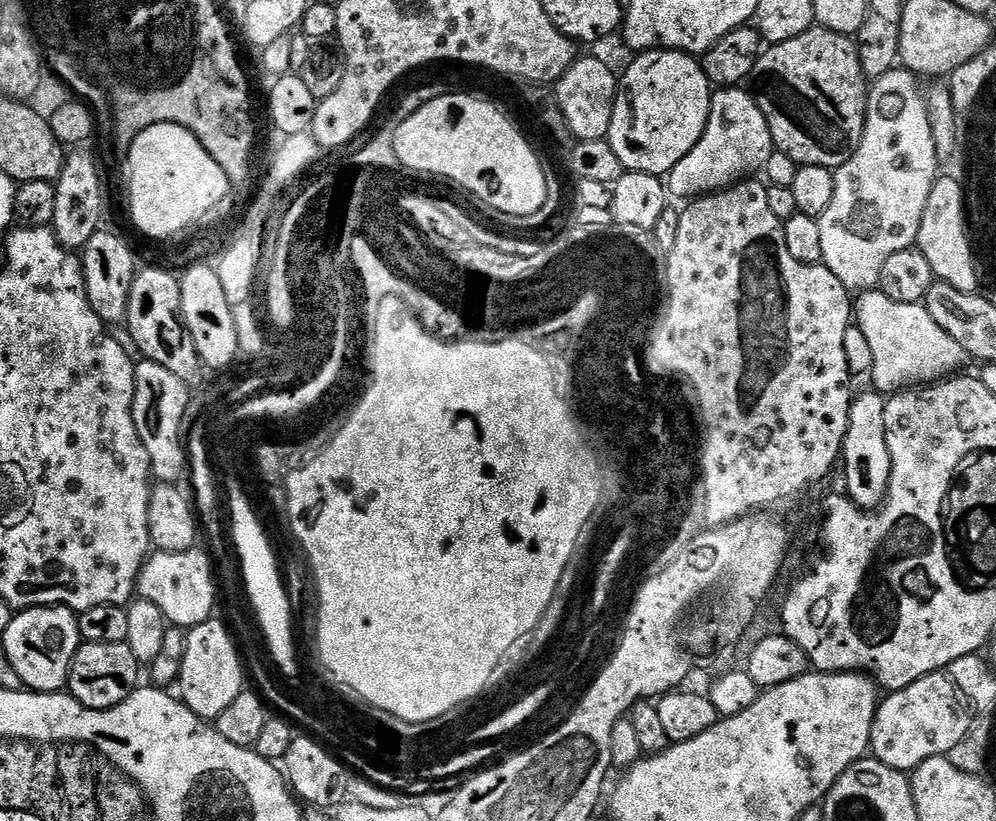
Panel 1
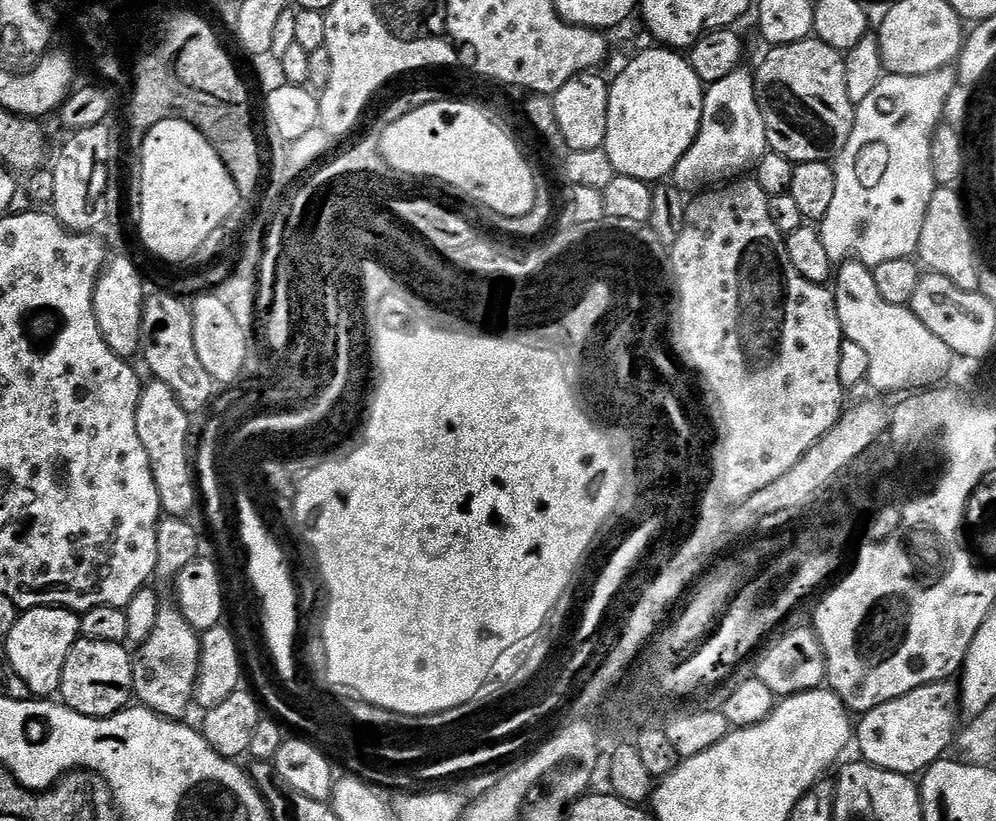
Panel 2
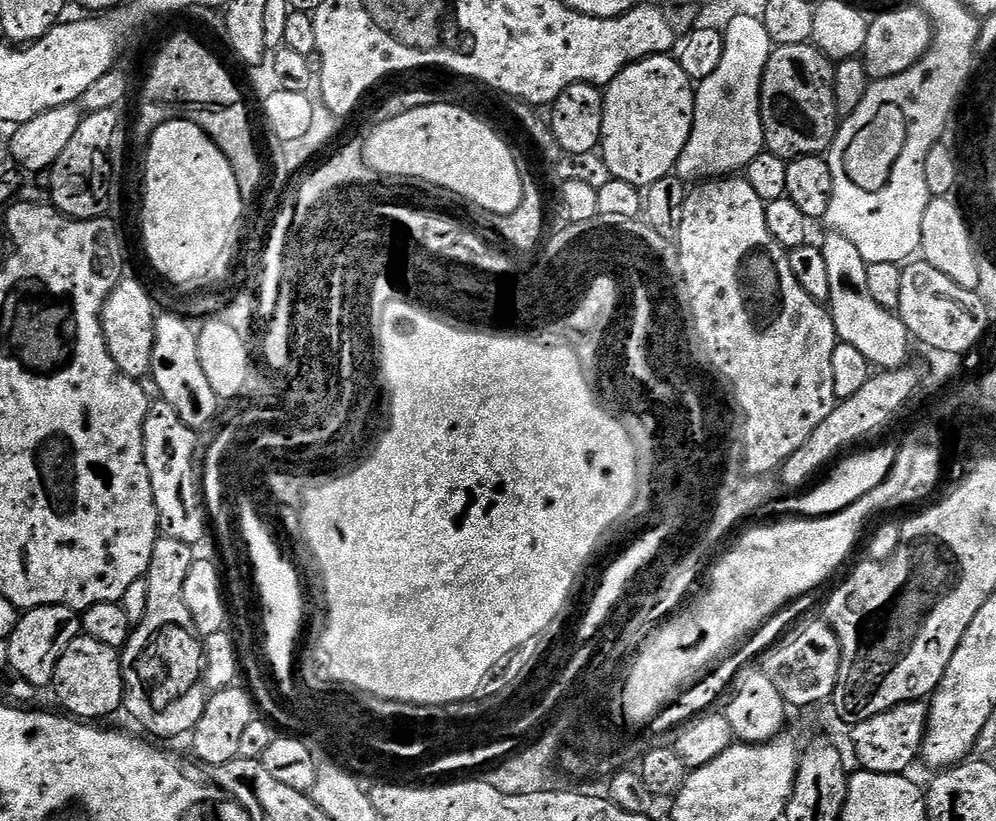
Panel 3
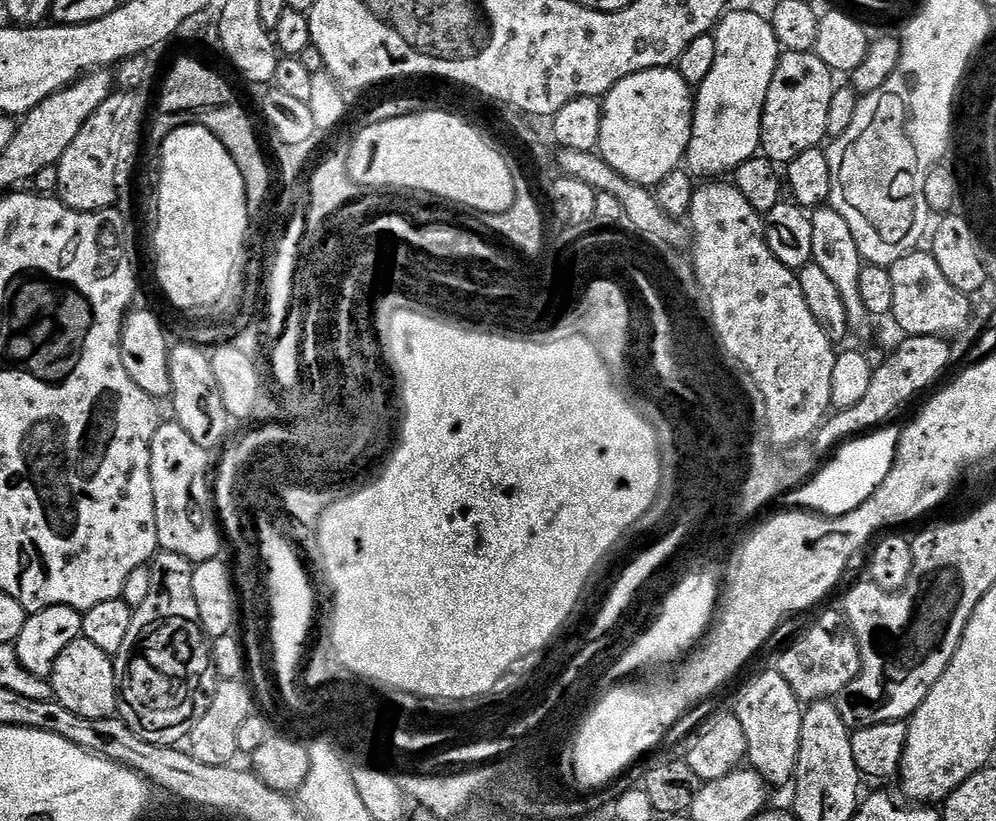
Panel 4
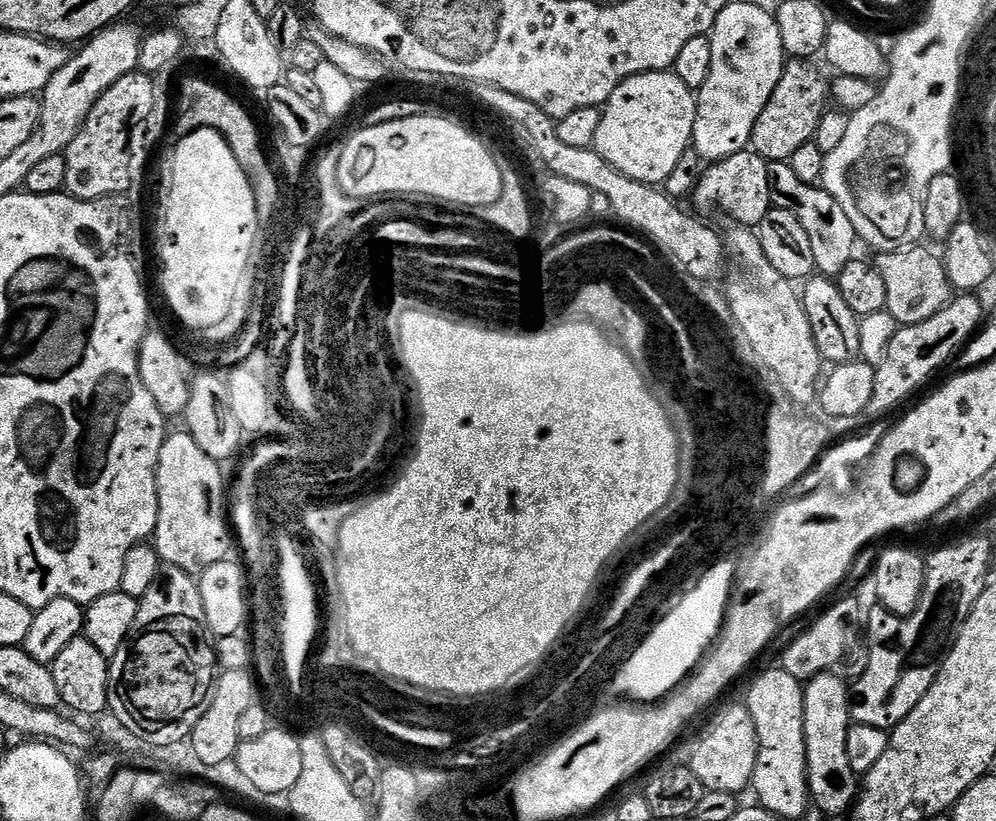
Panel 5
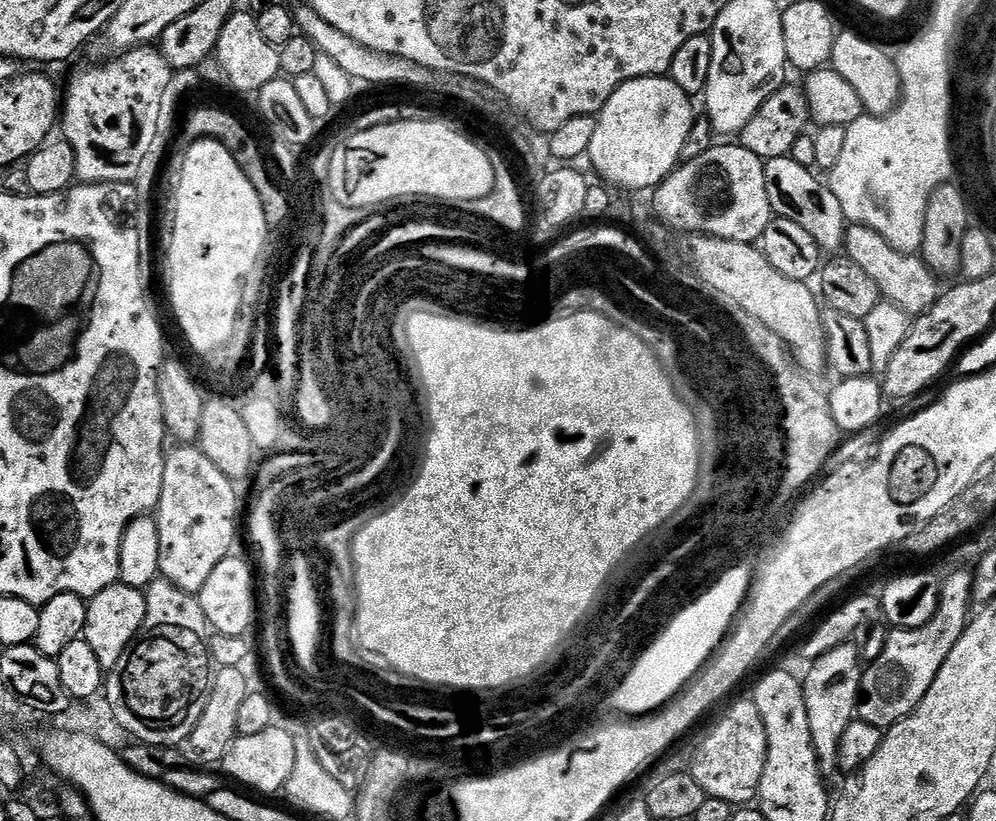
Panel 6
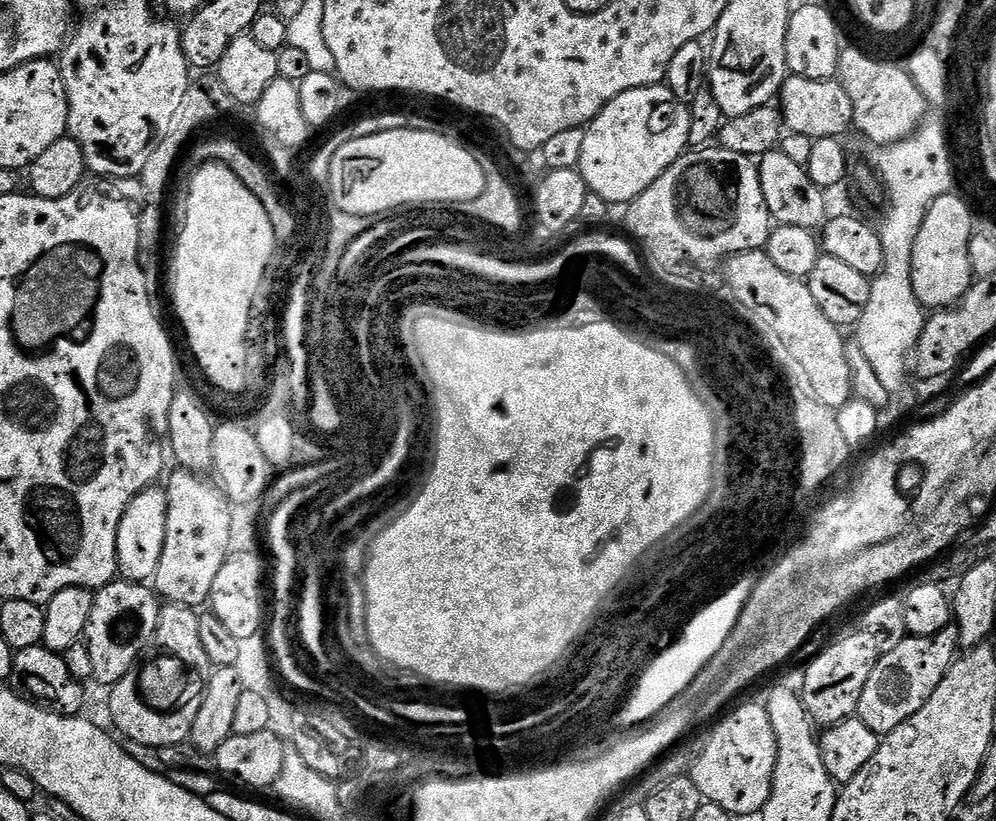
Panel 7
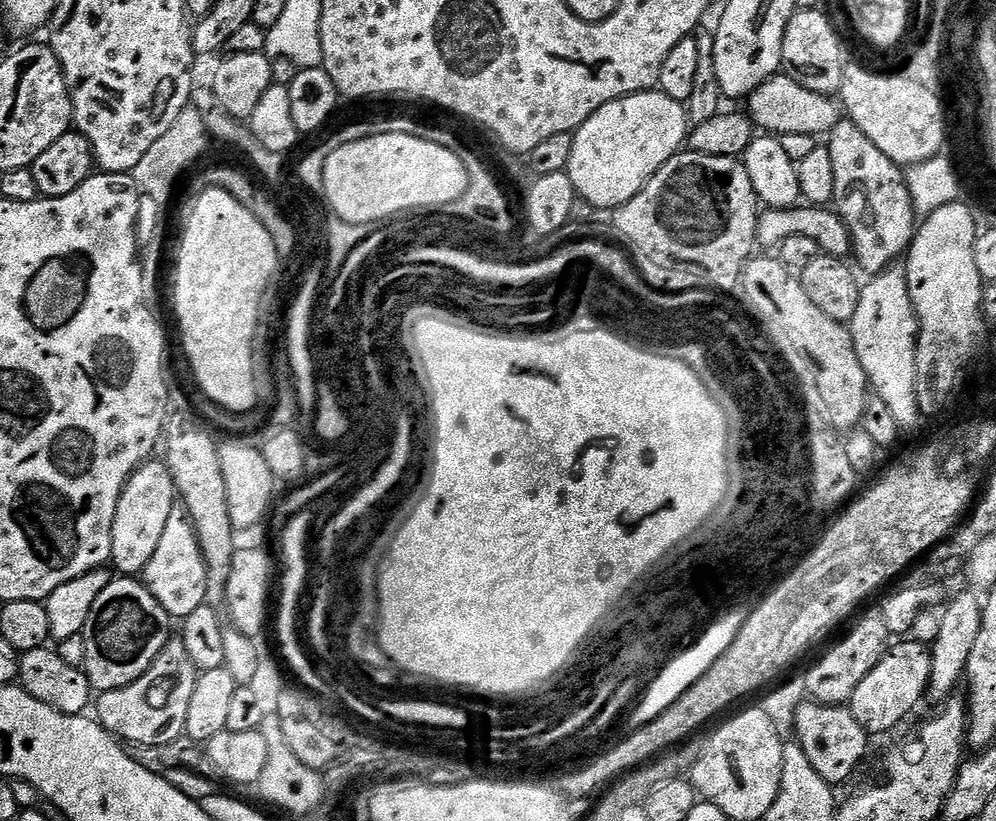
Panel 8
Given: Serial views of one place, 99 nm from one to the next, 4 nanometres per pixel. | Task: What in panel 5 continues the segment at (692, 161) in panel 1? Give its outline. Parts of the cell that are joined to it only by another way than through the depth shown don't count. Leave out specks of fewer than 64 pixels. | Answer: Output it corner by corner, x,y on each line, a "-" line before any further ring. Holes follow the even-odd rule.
730,2
722,10
722,14
718,14
710,35
714,50
710,57
710,78
706,78
706,86
702,86
698,93
691,142
691,147
695,148
704,162
725,160
745,151
751,145
754,122
758,122
758,114
766,110
766,102
770,102
770,94
774,94
774,86
778,86
786,63
782,34
778,34
775,15
760,9
754,2

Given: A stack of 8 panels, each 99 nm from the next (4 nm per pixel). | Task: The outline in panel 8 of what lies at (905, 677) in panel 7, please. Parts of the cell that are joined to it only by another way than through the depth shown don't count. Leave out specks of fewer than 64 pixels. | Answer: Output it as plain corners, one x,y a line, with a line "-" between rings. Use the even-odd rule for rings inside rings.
910,638
905,639
905,644
893,643
884,656
858,682
858,690
854,690
850,707
858,726
862,726
873,737
896,728
916,707
920,699
925,699
930,682
930,670
932,669
932,653
929,645
919,644

